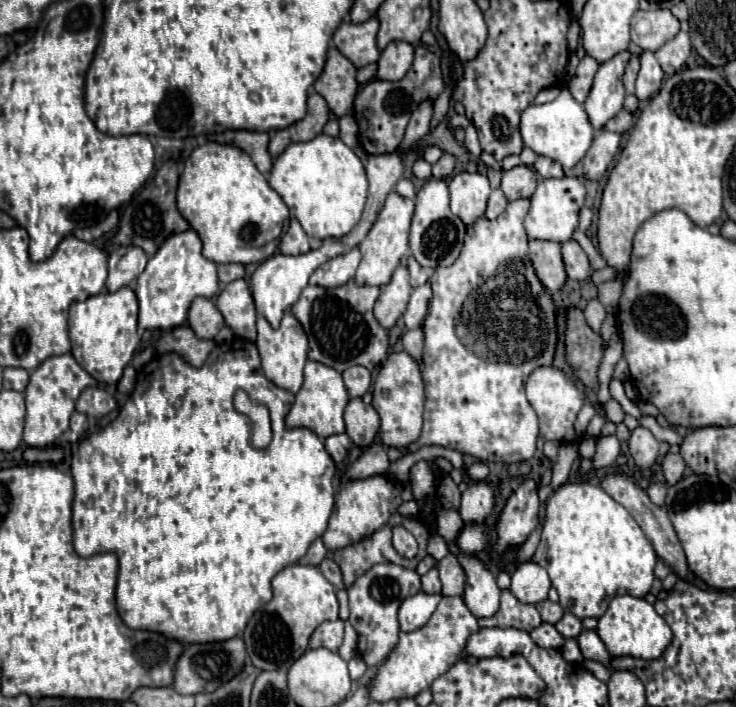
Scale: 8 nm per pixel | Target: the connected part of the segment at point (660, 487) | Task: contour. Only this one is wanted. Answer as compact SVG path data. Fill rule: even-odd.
M651 484L647 494L653 500L653 504L663 506L665 504L665 494L667 494L667 484Z

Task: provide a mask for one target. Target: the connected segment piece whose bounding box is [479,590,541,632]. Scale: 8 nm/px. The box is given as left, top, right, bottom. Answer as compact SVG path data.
M511 590L501 592L501 608L491 618L481 618L479 624L483 628L487 626L499 626L499 628L521 628L531 632L541 624L541 616L533 604L519 602Z

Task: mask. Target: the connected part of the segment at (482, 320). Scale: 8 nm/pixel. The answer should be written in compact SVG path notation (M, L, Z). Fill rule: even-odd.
M515 200L509 202L507 210L499 218L479 218L469 224L465 246L459 258L449 268L437 268L431 276L433 298L423 322L425 422L419 440L407 446L407 452L415 452L421 446L435 444L471 454L485 463L507 464L527 460L535 454L539 422L535 410L531 408L527 398L523 398L523 386L527 376L537 366L551 364L557 348L557 330L551 294L543 288L527 258L527 234L523 228L527 210L529 200Z

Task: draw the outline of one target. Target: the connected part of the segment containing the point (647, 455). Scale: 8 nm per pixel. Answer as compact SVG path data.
M637 426L629 436L629 450L639 468L649 468L657 460L659 442L647 428Z

